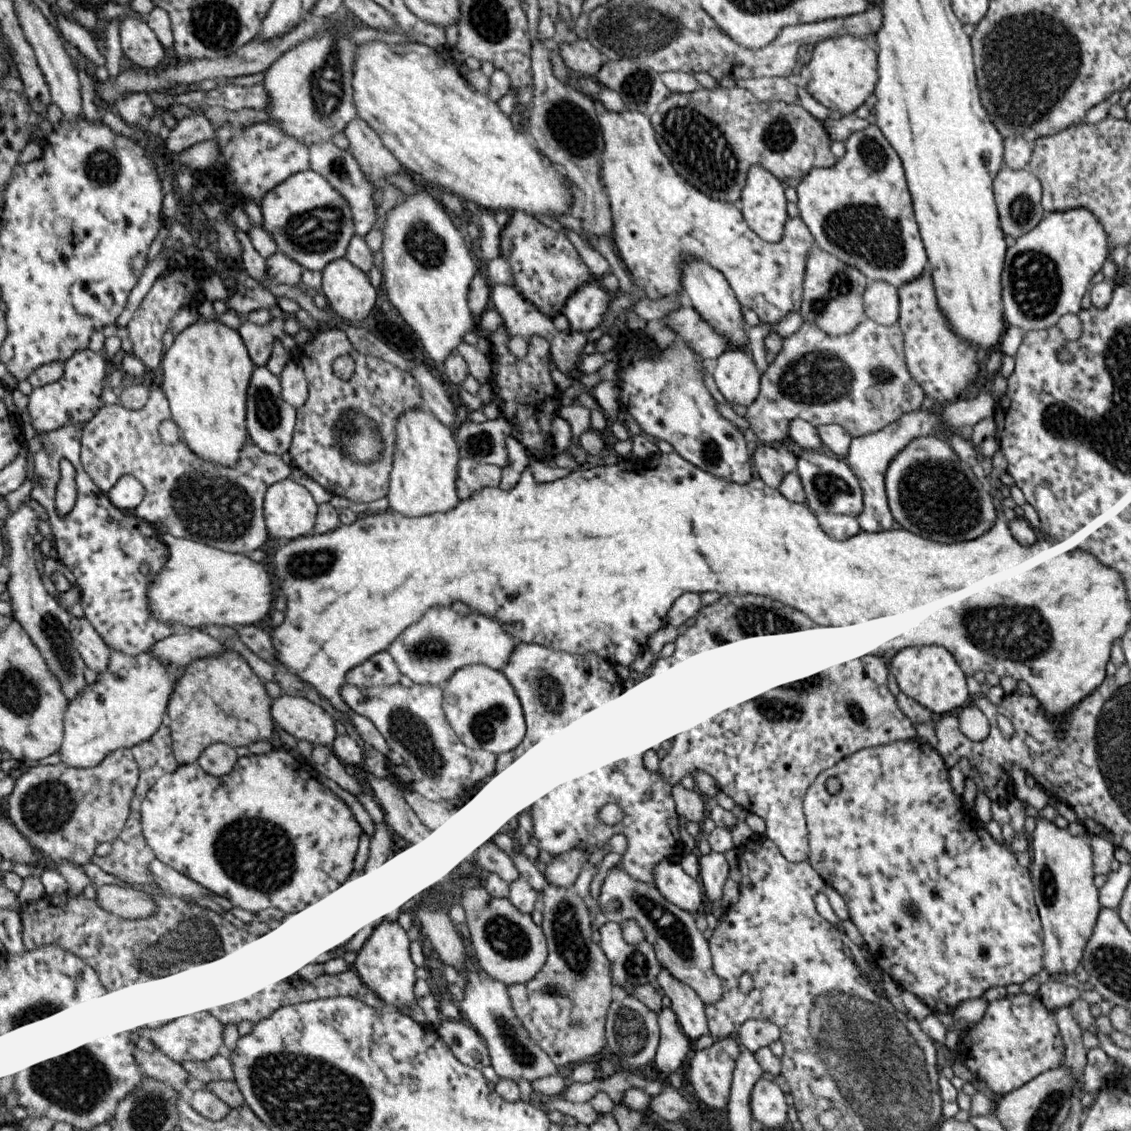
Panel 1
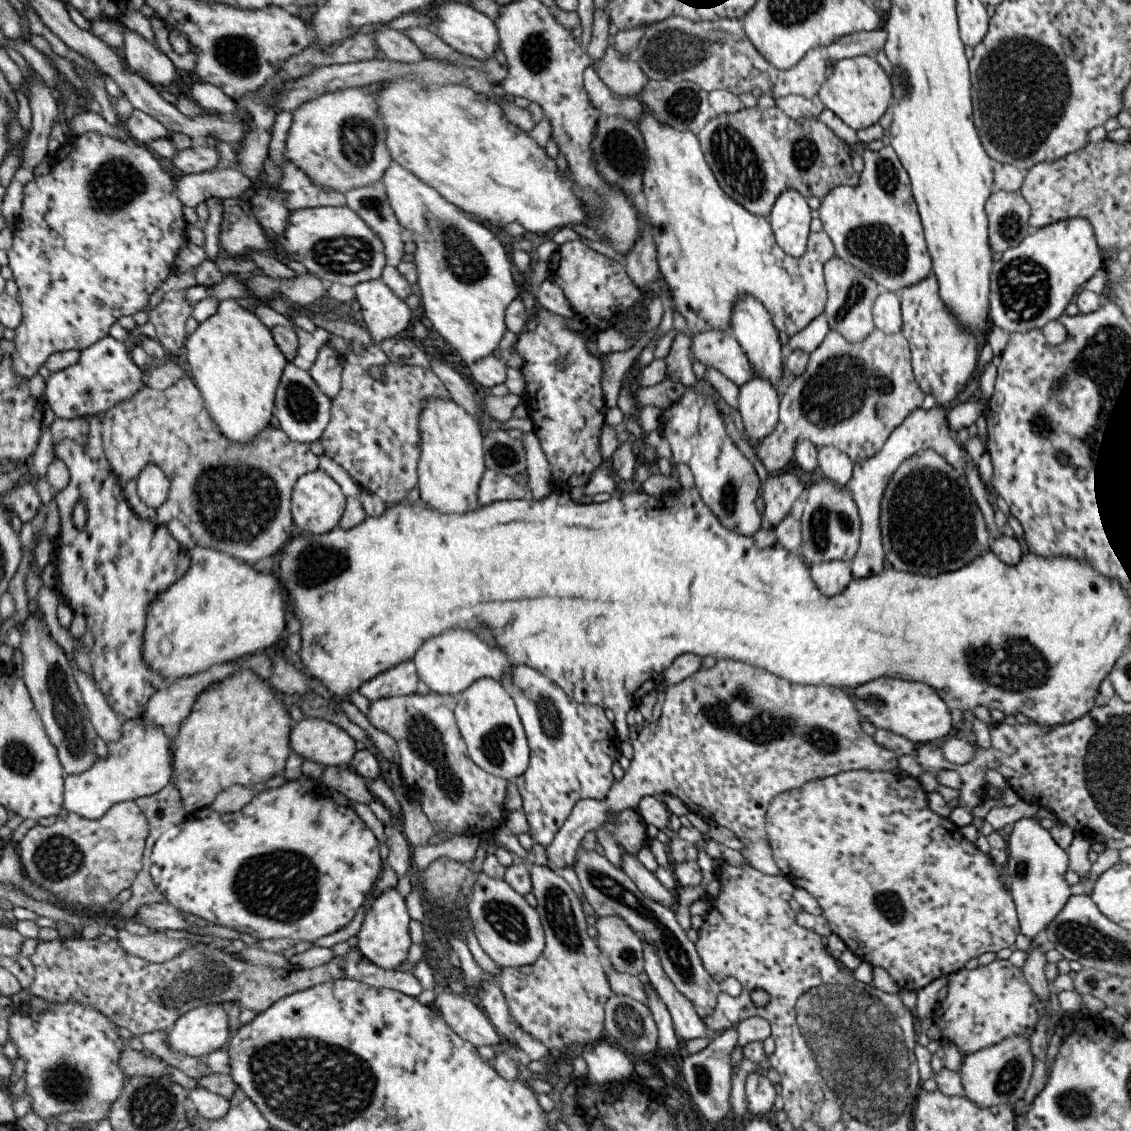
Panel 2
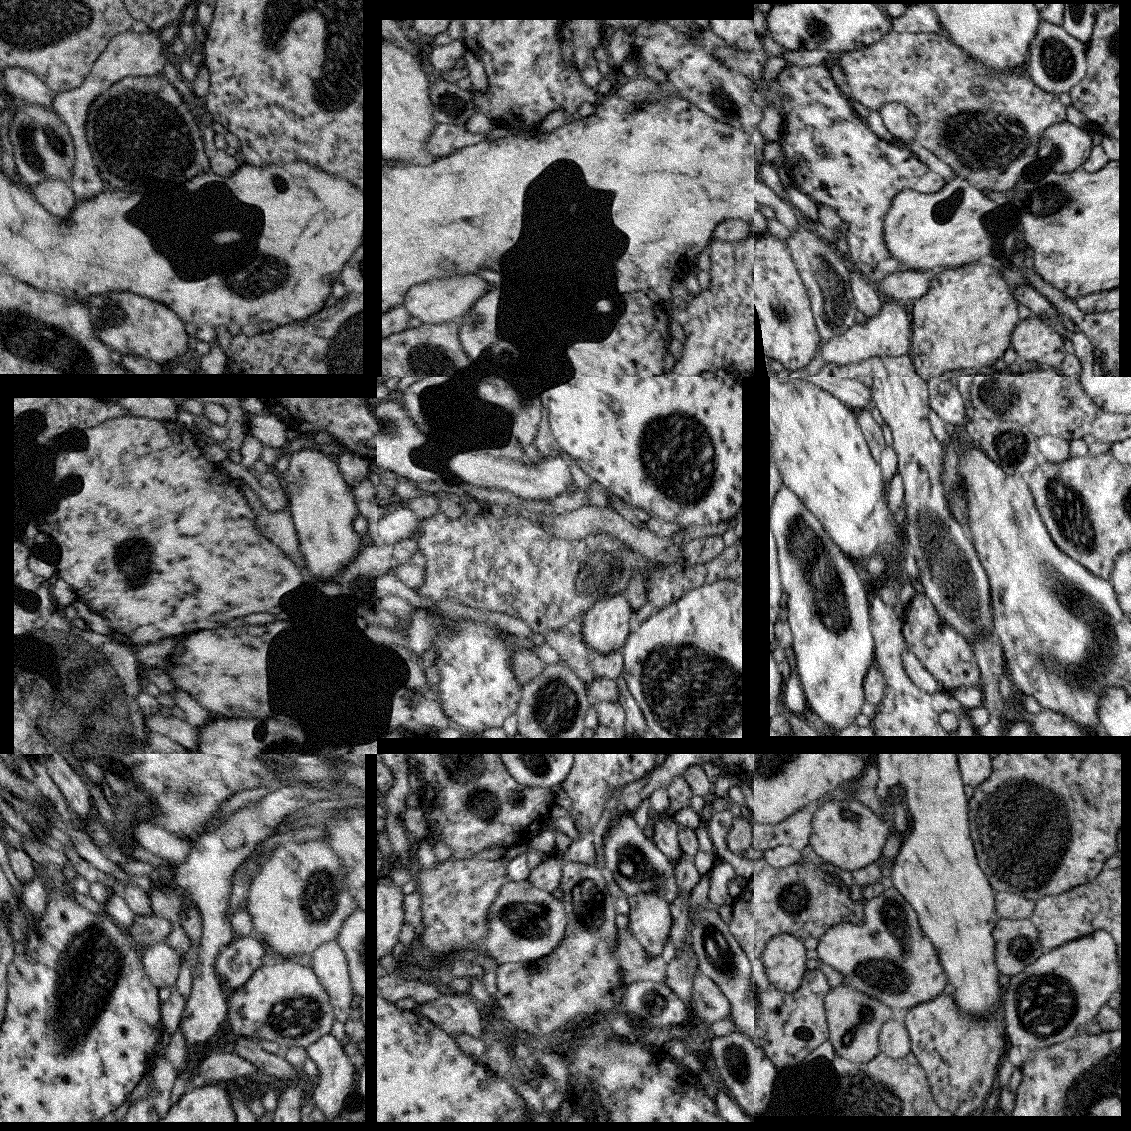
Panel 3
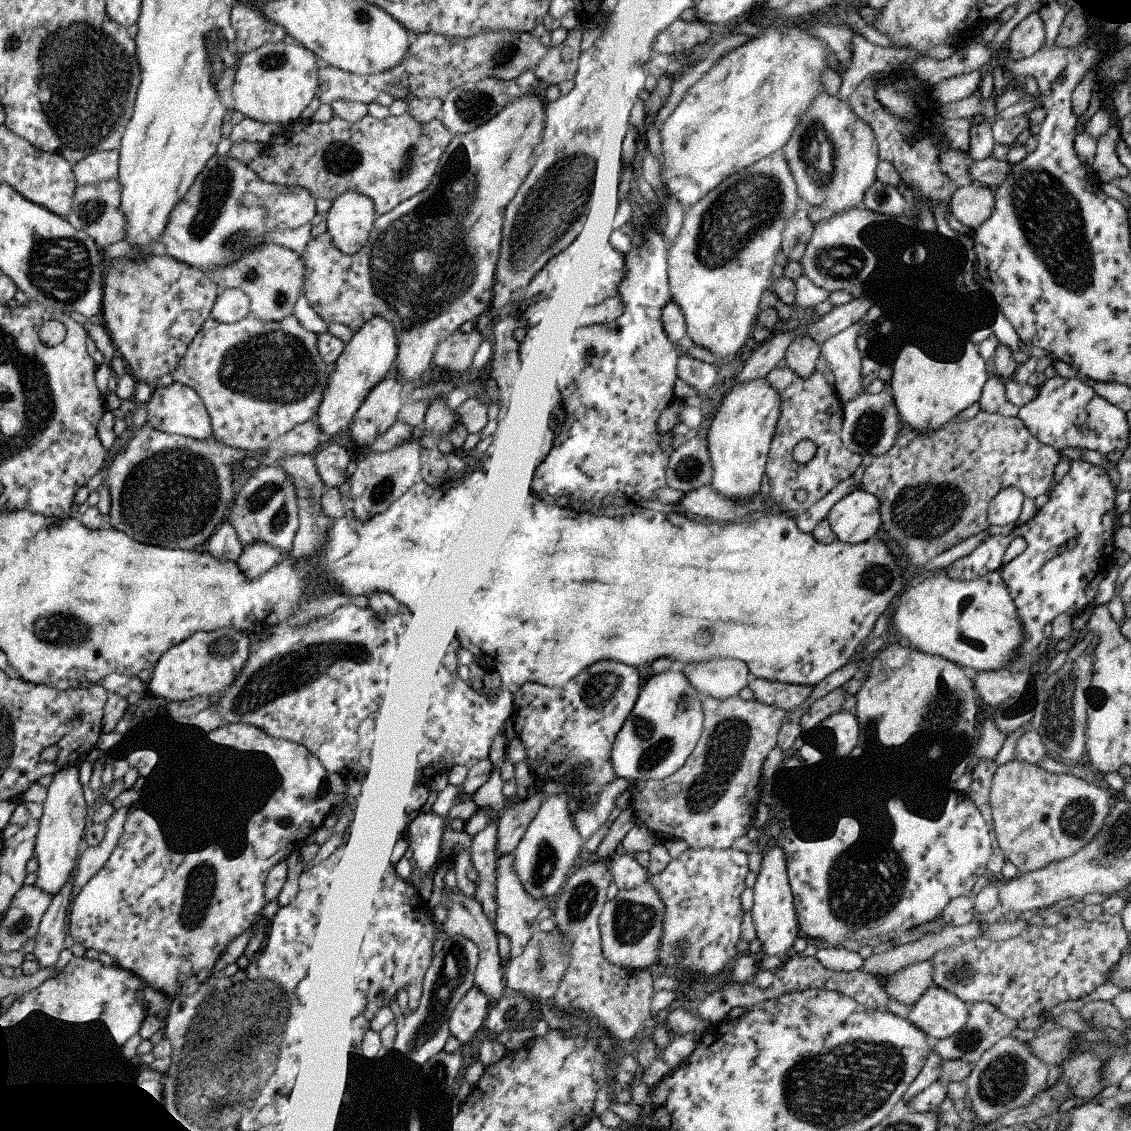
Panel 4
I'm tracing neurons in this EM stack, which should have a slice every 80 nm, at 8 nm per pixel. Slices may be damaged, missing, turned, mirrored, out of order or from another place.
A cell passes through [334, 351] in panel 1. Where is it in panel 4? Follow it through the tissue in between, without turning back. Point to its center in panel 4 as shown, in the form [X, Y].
[809, 411]

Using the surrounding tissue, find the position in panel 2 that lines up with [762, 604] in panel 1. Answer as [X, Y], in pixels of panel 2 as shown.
[744, 672]

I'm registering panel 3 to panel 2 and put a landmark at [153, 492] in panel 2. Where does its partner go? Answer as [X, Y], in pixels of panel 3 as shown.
[895, 124]

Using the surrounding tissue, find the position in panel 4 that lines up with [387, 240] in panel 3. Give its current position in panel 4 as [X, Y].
[759, 602]

